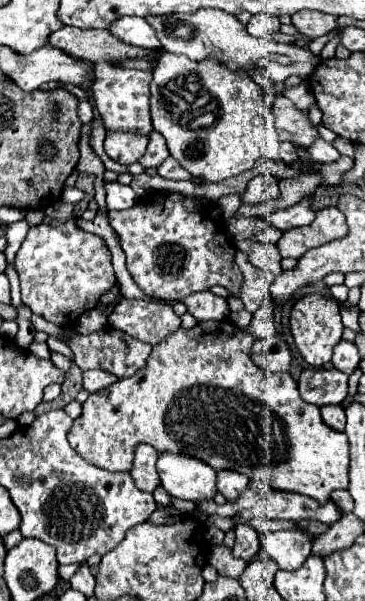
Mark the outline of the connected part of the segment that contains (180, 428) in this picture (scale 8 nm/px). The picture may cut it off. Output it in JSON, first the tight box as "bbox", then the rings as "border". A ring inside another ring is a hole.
{"bbox":[67,319,349,503],"border":[[[227,319],[223,321],[207,321],[207,323],[197,323],[193,329],[185,331],[179,329],[177,333],[173,333],[171,337],[167,337],[165,341],[161,341],[159,345],[153,347],[147,365],[143,369],[139,369],[139,373],[135,373],[131,379],[119,379],[113,385],[91,393],[87,397],[87,401],[83,403],[83,413],[79,419],[73,421],[71,431],[67,433],[71,447],[91,465],[107,469],[107,471],[129,471],[133,465],[133,453],[135,447],[139,443],[147,443],[153,445],[159,453],[169,451],[169,453],[185,453],[189,457],[195,457],[207,465],[211,465],[215,471],[237,471],[245,477],[249,477],[249,487],[255,491],[265,491],[265,487],[269,489],[279,489],[279,491],[293,491],[293,493],[301,493],[307,495],[319,503],[327,501],[331,491],[335,489],[347,489],[347,465],[349,465],[349,443],[347,443],[347,435],[333,431],[331,427],[327,427],[321,421],[321,413],[319,409],[315,409],[315,405],[307,405],[297,391],[297,381],[289,375],[289,373],[267,373],[265,369],[259,369],[259,365],[255,365],[249,357],[249,349],[253,345],[253,337],[245,335],[243,329],[231,325]]]}

